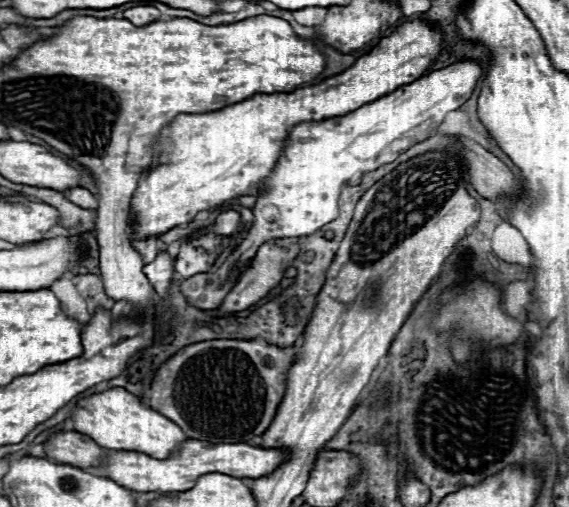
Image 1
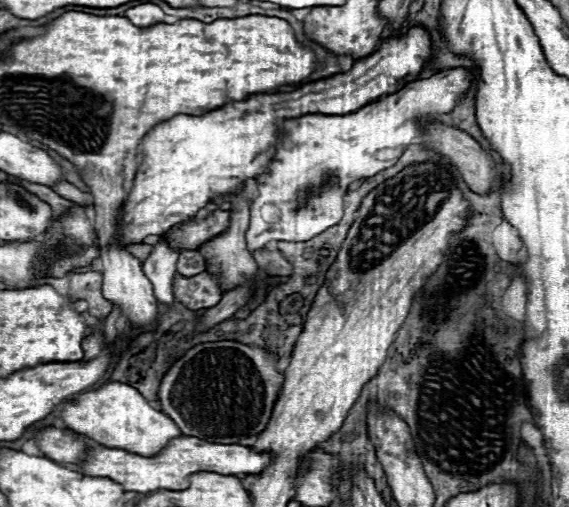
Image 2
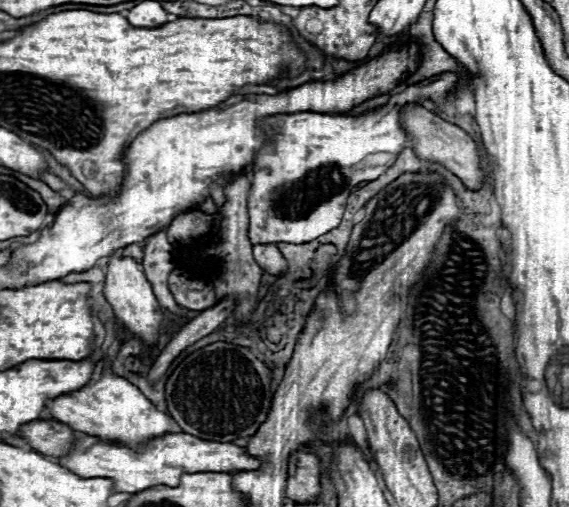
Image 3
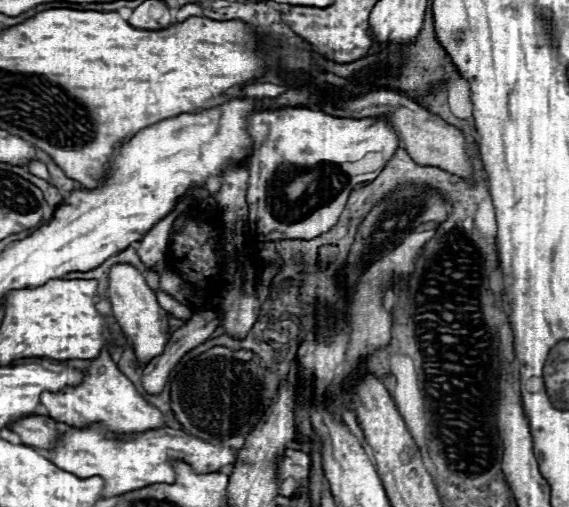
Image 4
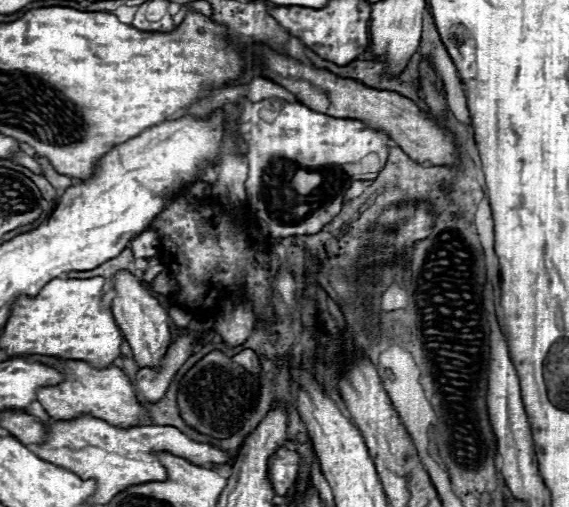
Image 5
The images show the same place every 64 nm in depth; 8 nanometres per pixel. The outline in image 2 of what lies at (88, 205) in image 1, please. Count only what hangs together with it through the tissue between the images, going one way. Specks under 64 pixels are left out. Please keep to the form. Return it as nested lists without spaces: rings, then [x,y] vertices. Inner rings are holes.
[[[54,182],[52,190],[58,192],[66,200],[72,200],[72,202],[78,202],[78,204],[90,204],[90,196],[82,190],[78,190],[76,186],[68,184],[68,182]]]

